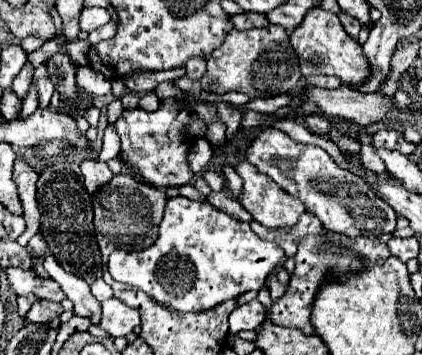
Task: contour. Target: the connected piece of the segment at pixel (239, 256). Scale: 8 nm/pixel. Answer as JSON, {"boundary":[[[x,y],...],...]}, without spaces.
{"boundary":[[[178,195],[166,201],[164,219],[160,223],[160,235],[156,243],[138,253],[114,251],[108,259],[108,271],[116,281],[136,285],[160,305],[172,307],[176,311],[206,311],[216,307],[224,299],[234,299],[250,289],[258,291],[266,283],[268,273],[276,269],[276,263],[282,257],[284,251],[280,251],[276,243],[264,241],[256,233],[252,233],[248,223],[222,213],[210,203],[198,203]]]}

